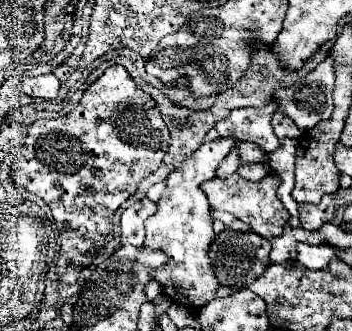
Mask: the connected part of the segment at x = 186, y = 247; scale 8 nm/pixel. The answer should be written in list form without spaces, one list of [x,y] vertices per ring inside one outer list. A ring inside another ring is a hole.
[[[231,137],[203,143],[191,157],[183,161],[183,165],[167,177],[167,187],[157,201],[157,211],[145,221],[147,237],[145,247],[163,249],[169,257],[167,265],[153,271],[153,277],[163,287],[163,293],[171,297],[175,303],[187,309],[201,309],[205,303],[217,297],[217,275],[213,271],[213,261],[209,259],[209,245],[215,239],[213,233],[213,217],[207,195],[199,189],[203,181],[215,177],[219,163],[231,151],[237,141]]]

